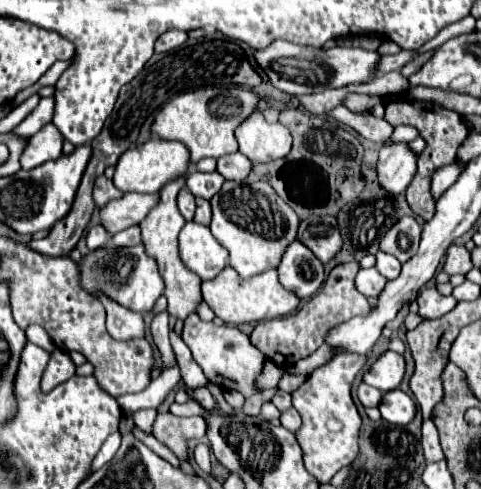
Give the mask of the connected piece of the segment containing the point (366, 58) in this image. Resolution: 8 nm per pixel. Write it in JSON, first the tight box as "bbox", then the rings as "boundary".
{"bbox":[255,41,381,95],"boundary":[[[275,41],[263,51],[255,51],[257,63],[269,75],[271,83],[289,95],[309,95],[325,89],[339,89],[353,83],[367,83],[377,75],[377,65],[381,55],[377,51],[353,49],[353,47],[333,47],[333,49],[311,49],[293,45],[287,41]]]}

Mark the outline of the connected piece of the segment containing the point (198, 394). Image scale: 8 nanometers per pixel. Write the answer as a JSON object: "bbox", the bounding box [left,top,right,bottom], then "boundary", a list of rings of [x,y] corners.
{"bbox":[187,387,217,409],"boundary":[[[197,387],[197,391],[189,391],[187,395],[189,395],[191,399],[195,399],[195,401],[199,401],[199,403],[201,403],[203,407],[207,407],[207,409],[215,409],[215,407],[217,407],[207,387]]]}

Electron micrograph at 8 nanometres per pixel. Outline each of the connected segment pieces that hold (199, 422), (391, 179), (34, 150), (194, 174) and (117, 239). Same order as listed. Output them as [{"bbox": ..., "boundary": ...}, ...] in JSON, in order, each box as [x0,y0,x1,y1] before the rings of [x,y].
[{"bbox":[153,413,207,461],"boundary":[[[159,413],[153,423],[153,435],[167,445],[179,461],[189,461],[189,439],[203,437],[207,421],[203,417],[177,417],[173,413]]]},{"bbox":[377,143,417,193],"boundary":[[[385,143],[379,153],[377,173],[379,183],[391,193],[403,193],[411,179],[415,177],[417,167],[417,153],[409,147],[409,143]]]},{"bbox":[21,123,63,169],"boundary":[[[47,123],[43,125],[31,139],[27,149],[21,155],[21,167],[23,169],[35,169],[39,165],[43,165],[45,161],[57,159],[61,155],[63,149],[63,135],[61,131],[53,125]]]},{"bbox":[187,171,225,199],"boundary":[[[191,171],[191,175],[187,175],[187,187],[195,197],[203,197],[203,199],[211,199],[211,195],[219,193],[219,187],[223,187],[225,179],[219,173],[199,173],[199,171]]]},{"bbox":[113,227,141,247],"boundary":[[[127,227],[127,231],[119,231],[119,235],[115,235],[113,245],[117,247],[131,247],[131,245],[139,245],[141,243],[141,235],[139,235],[139,227]]]}]

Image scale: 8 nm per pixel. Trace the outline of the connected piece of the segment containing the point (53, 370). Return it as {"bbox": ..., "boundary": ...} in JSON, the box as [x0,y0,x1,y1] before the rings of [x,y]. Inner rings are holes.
{"bbox":[41,349,75,391],"boundary":[[[55,349],[51,353],[51,361],[43,373],[43,381],[41,381],[41,389],[43,391],[51,391],[53,387],[57,387],[59,383],[71,379],[75,375],[75,363],[69,357],[69,353]]]}

